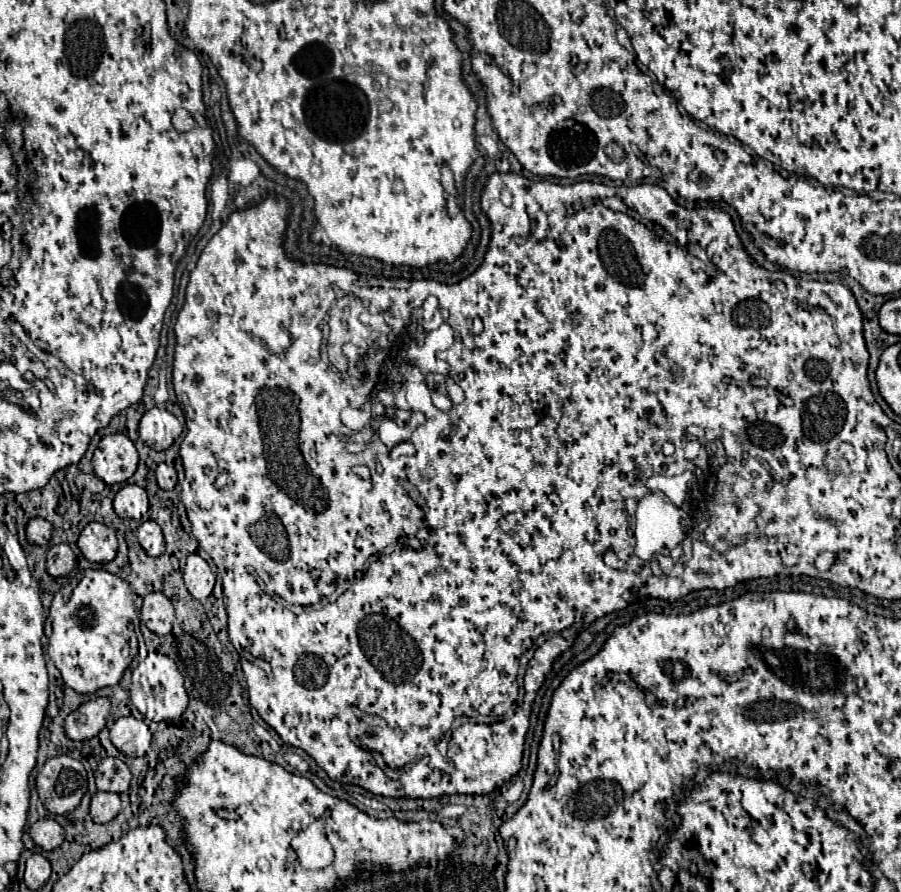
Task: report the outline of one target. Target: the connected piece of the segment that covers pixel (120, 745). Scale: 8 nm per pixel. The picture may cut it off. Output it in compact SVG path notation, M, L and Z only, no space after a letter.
M133 716L119 718L111 728L111 742L125 756L145 756L151 748L151 730Z

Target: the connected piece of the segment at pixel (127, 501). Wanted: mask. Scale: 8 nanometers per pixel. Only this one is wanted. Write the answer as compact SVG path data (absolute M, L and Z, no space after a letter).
M125 484L117 494L115 494L115 512L119 518L133 518L133 520L147 520L149 518L149 502L147 502L147 492L137 486L137 484Z

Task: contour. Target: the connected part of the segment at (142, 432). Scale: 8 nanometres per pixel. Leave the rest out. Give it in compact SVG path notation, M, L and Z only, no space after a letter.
M151 408L139 422L139 438L153 450L167 450L183 432L179 420L165 408Z

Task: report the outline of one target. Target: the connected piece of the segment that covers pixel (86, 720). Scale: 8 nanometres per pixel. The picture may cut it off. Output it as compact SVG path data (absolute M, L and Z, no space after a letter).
M107 698L89 700L81 704L75 712L71 712L65 720L65 732L71 740L89 740L97 736L109 718L111 702Z

